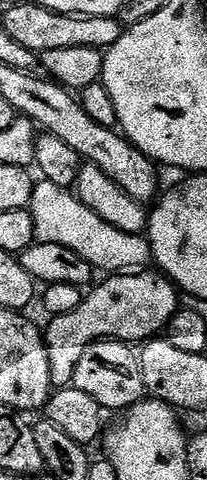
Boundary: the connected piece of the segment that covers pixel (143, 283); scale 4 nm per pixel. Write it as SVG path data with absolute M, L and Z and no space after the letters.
M130 270L125 274L107 275L99 288L91 287L91 292L83 295L76 310L53 317L51 324L45 325L46 349L55 385L66 386L73 381L80 354L96 340L121 340L134 346L165 333L170 319L178 313L180 292L167 275L150 271Z

